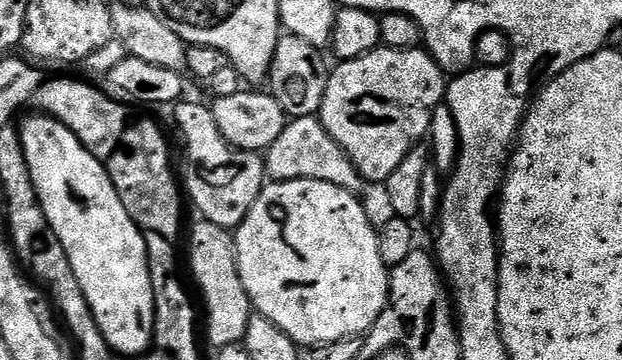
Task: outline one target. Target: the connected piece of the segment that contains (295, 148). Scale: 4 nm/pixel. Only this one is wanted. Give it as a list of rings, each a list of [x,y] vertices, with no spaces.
[[[297,116],[288,119],[285,130],[281,130],[277,142],[273,142],[273,146],[267,148],[265,172],[275,182],[280,180],[320,180],[356,194],[362,193],[362,188],[365,188],[365,181],[359,176],[359,171],[355,169],[353,162],[345,154],[345,150],[341,150],[341,146],[337,146],[337,142],[333,142],[333,138],[327,133],[325,126],[315,116]]]

